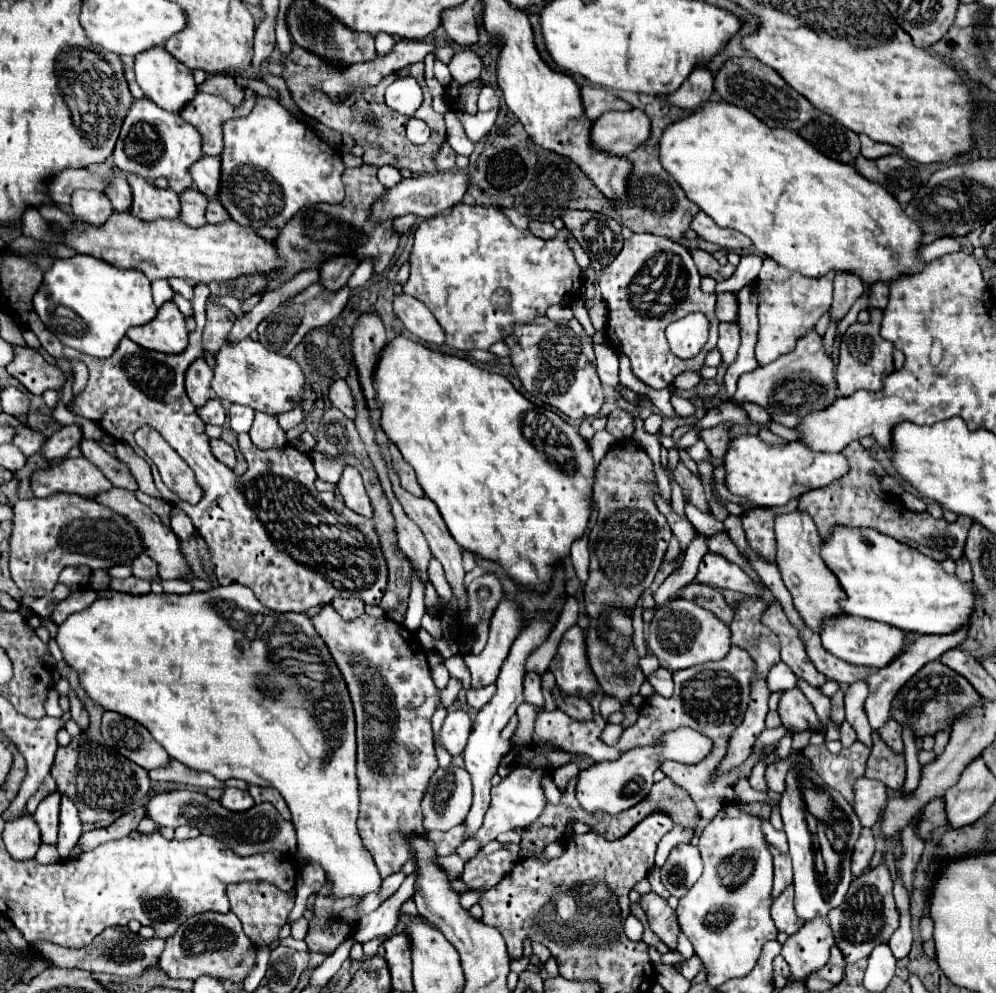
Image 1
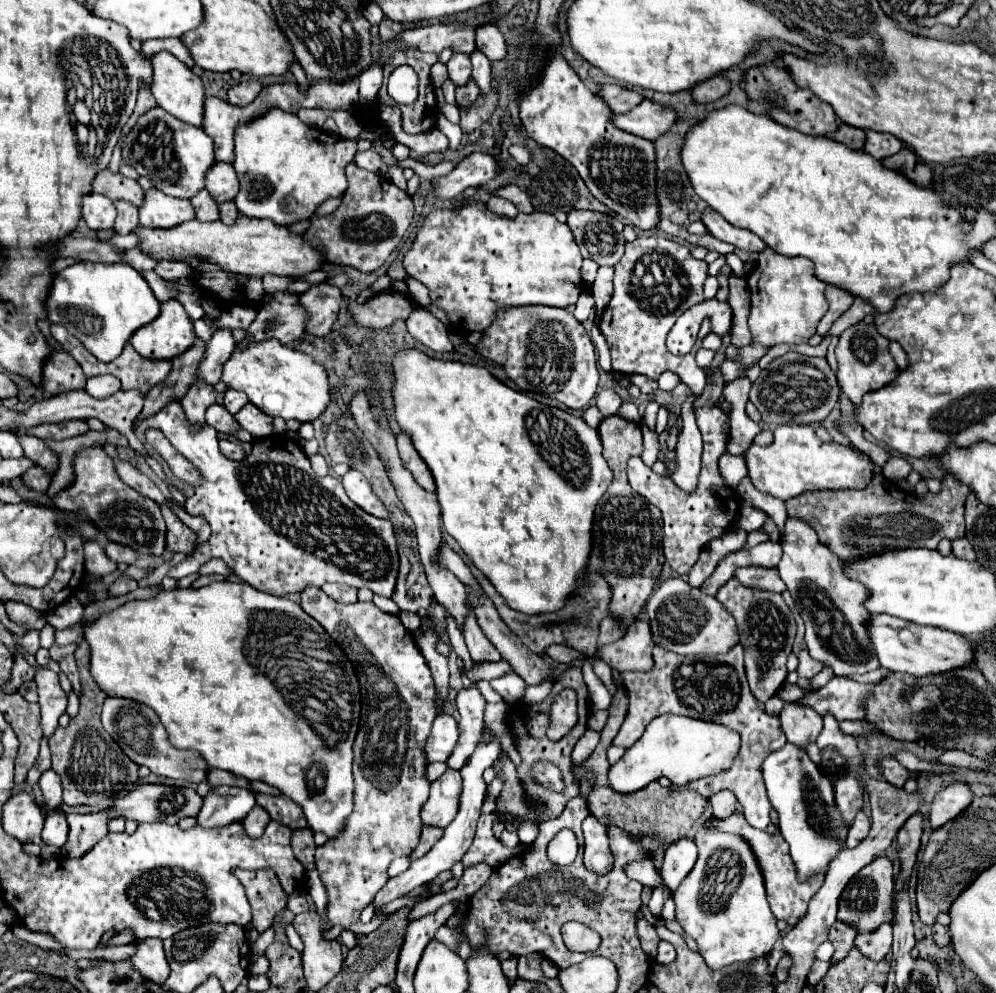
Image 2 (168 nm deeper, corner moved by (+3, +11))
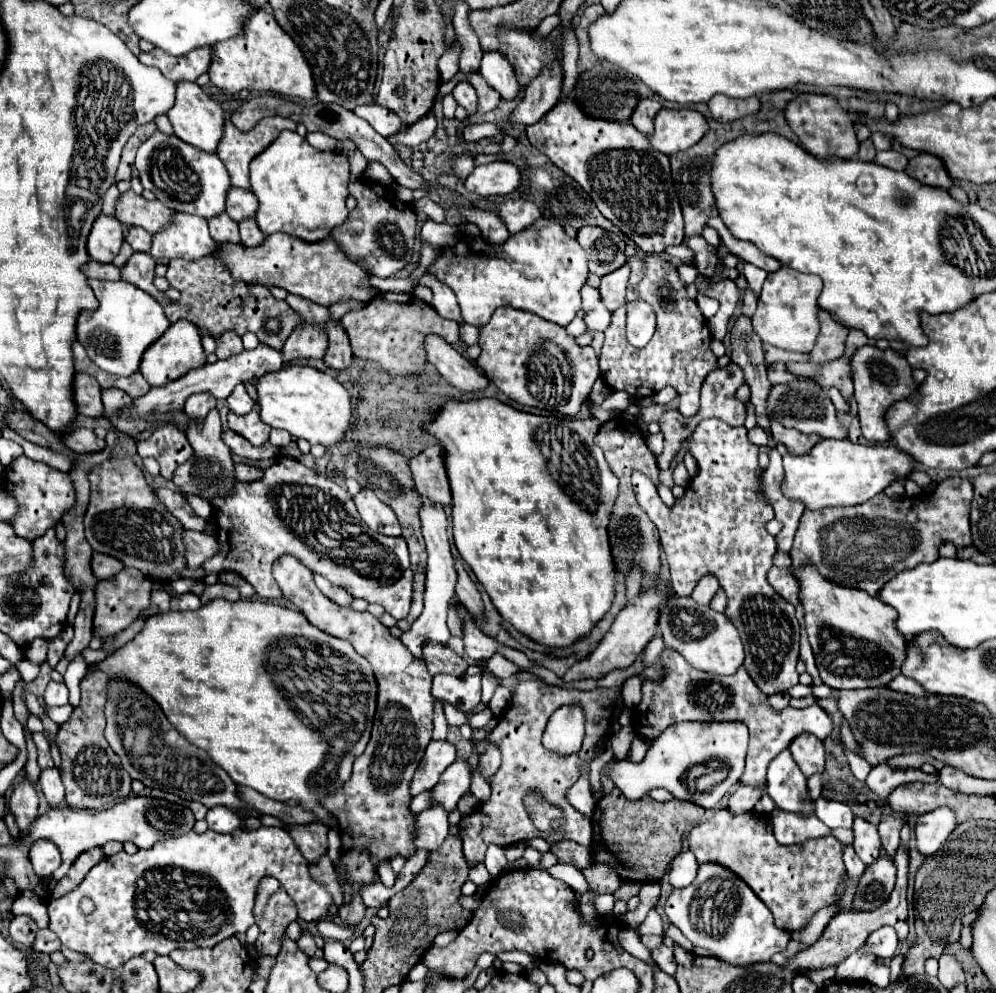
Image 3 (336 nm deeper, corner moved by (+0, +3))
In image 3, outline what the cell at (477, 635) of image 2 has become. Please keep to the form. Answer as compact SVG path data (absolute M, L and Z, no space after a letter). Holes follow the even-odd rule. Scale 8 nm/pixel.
M438 674L433 677L433 695L445 697L459 711L471 711L481 701L481 675L456 678Z

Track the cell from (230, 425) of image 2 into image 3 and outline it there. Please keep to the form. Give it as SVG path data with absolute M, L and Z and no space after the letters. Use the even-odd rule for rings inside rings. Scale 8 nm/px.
M231 429L223 431L221 439L225 441L225 445L239 457L247 457L247 459L271 459L275 455L279 455L279 447L273 447L271 443L261 445L261 447L253 447L249 441L245 441L245 437L233 433Z

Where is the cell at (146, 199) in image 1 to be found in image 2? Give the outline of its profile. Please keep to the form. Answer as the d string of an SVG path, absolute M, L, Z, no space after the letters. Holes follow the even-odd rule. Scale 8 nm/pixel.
M158 189L146 191L146 201L140 209L140 225L146 229L172 229L196 217L194 207L186 199L174 199Z

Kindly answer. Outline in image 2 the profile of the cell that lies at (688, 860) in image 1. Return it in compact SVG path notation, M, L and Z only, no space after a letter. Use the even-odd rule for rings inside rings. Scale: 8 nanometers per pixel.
M678 839L670 849L666 849L664 865L662 865L662 877L670 891L676 891L680 881L690 873L698 857L696 843L692 839Z

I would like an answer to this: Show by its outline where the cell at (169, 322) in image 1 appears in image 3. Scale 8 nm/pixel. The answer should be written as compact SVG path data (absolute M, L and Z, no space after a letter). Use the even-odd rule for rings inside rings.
M175 321L157 343L151 345L149 351L145 351L145 357L141 359L141 375L147 379L151 387L161 387L173 379L183 377L189 369L201 367L205 363L205 351L201 347L201 337L197 325L191 321Z

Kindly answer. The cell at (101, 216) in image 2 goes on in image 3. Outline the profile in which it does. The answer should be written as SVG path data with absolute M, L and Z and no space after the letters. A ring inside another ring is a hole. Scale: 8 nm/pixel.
M99 215L87 239L87 253L99 263L111 263L123 243L123 229L115 215Z

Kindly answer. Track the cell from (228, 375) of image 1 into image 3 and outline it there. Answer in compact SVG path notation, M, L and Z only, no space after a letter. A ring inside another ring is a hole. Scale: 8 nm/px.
M283 365L277 373L265 373L263 377L257 377L255 389L257 389L257 405L261 407L261 421L275 429L289 431L293 439L307 439L311 445L321 443L325 447L331 447L343 439L351 423L351 395L337 379L333 379L329 373L317 371L315 367Z

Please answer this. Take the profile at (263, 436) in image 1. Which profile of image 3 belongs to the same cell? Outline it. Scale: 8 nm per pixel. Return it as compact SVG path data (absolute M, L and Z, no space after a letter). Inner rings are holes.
M257 405L251 409L251 413L247 413L243 417L239 417L235 413L229 413L229 429L243 435L253 445L267 443L269 441L269 431L271 431L271 427L265 425L259 419L259 407Z

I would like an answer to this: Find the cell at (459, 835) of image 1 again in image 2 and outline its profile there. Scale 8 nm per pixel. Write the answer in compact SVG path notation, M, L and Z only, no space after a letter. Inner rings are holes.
M424 827L422 829L422 837L420 837L420 845L414 849L414 853L410 855L410 861L422 857L428 853L428 849L438 841L438 837L442 837L442 829L434 829L434 827Z

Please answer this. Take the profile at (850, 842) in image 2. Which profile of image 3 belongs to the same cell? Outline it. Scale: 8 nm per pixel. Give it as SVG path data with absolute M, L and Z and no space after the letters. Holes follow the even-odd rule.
M857 817L853 823L853 833L855 833L855 841L853 841L855 853L859 855L859 859L865 865L871 865L879 857L879 849L881 849L881 839L879 839L877 827L871 825L869 821Z

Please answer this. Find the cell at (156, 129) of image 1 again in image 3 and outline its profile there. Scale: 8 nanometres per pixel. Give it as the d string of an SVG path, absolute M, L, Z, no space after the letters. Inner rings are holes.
M157 131L139 145L135 167L143 187L155 193L155 197L173 211L209 219L225 209L225 193L231 181L217 153L205 153L203 149L181 141L177 135L165 135L163 131Z

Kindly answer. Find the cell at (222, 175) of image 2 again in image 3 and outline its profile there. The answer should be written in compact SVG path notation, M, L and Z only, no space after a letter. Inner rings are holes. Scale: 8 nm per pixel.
M229 187L229 197L225 201L225 211L233 221L241 221L253 217L257 211L257 197L249 189Z

